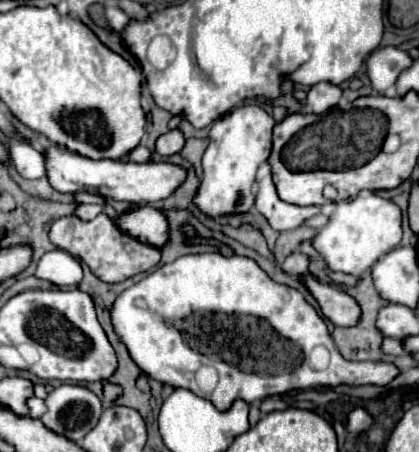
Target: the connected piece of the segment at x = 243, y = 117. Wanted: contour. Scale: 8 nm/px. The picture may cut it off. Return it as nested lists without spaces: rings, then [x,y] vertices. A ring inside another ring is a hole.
[[[243,105],[231,109],[227,115],[217,119],[209,131],[209,147],[203,155],[203,179],[193,197],[193,205],[207,217],[243,215],[255,205],[253,183],[257,169],[271,153],[271,129],[275,119],[259,105]]]

